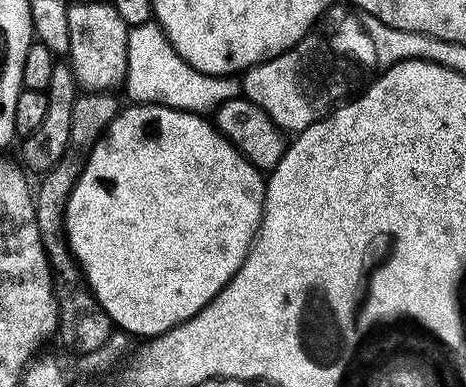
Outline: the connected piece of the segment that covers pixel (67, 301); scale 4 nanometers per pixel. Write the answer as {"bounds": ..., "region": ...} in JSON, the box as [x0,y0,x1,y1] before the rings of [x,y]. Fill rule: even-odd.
{"bounds":[34,91,120,355],"region":[[[82,91],[77,94],[72,106],[71,139],[66,154],[55,166],[44,173],[41,178],[43,181],[36,185],[34,199],[36,223],[46,253],[50,257],[50,267],[54,270],[54,298],[58,300],[56,337],[57,340],[62,340],[63,347],[71,349],[74,355],[81,355],[104,347],[112,332],[110,316],[106,314],[104,307],[100,307],[90,286],[86,284],[86,278],[83,277],[66,243],[66,204],[70,198],[70,192],[74,190],[80,179],[90,148],[102,138],[102,134],[112,123],[112,119],[116,119],[116,115],[120,112],[120,104],[118,105],[114,96],[113,92]]]}

